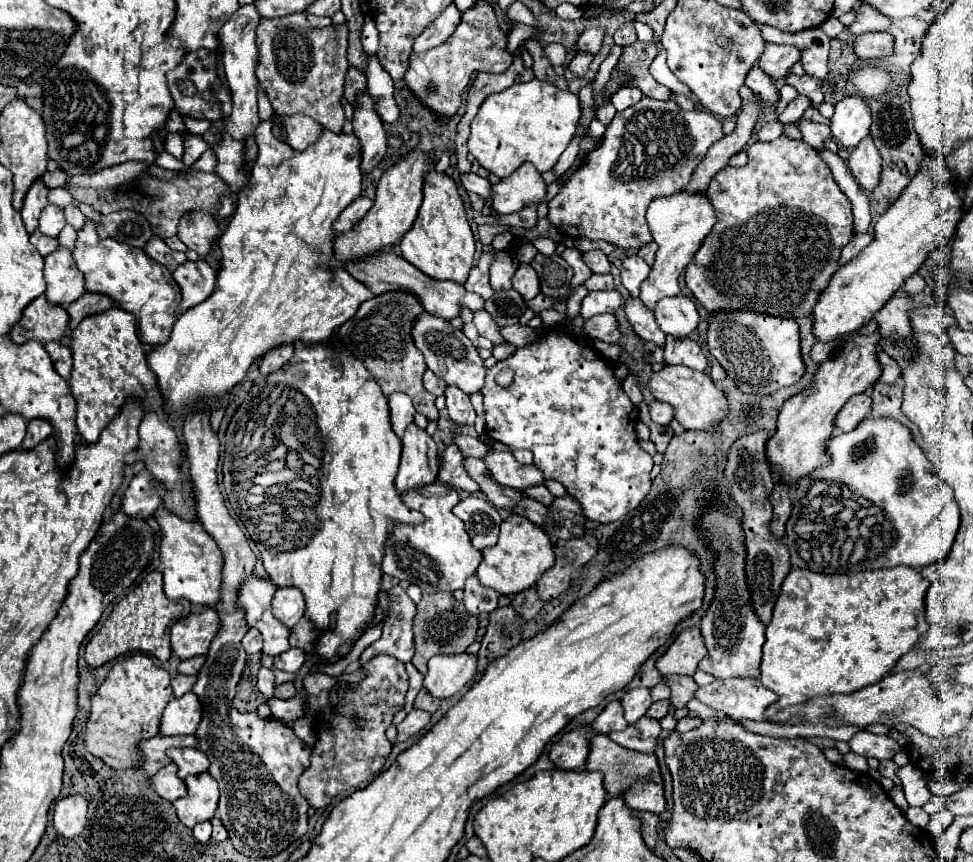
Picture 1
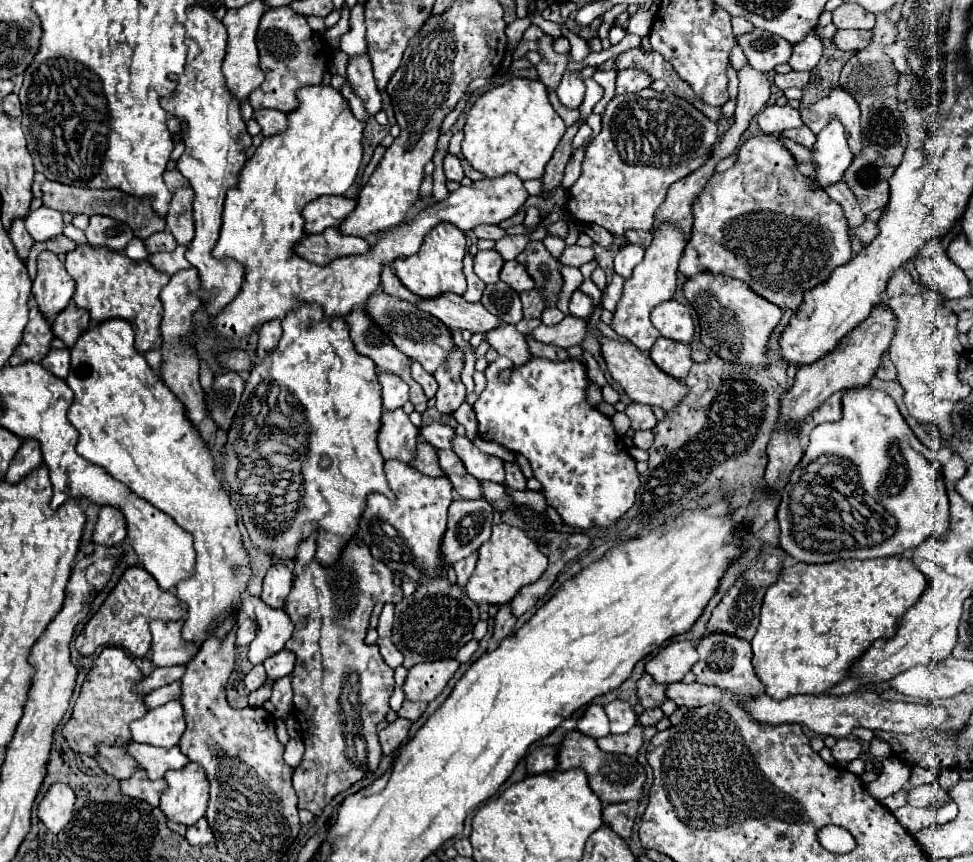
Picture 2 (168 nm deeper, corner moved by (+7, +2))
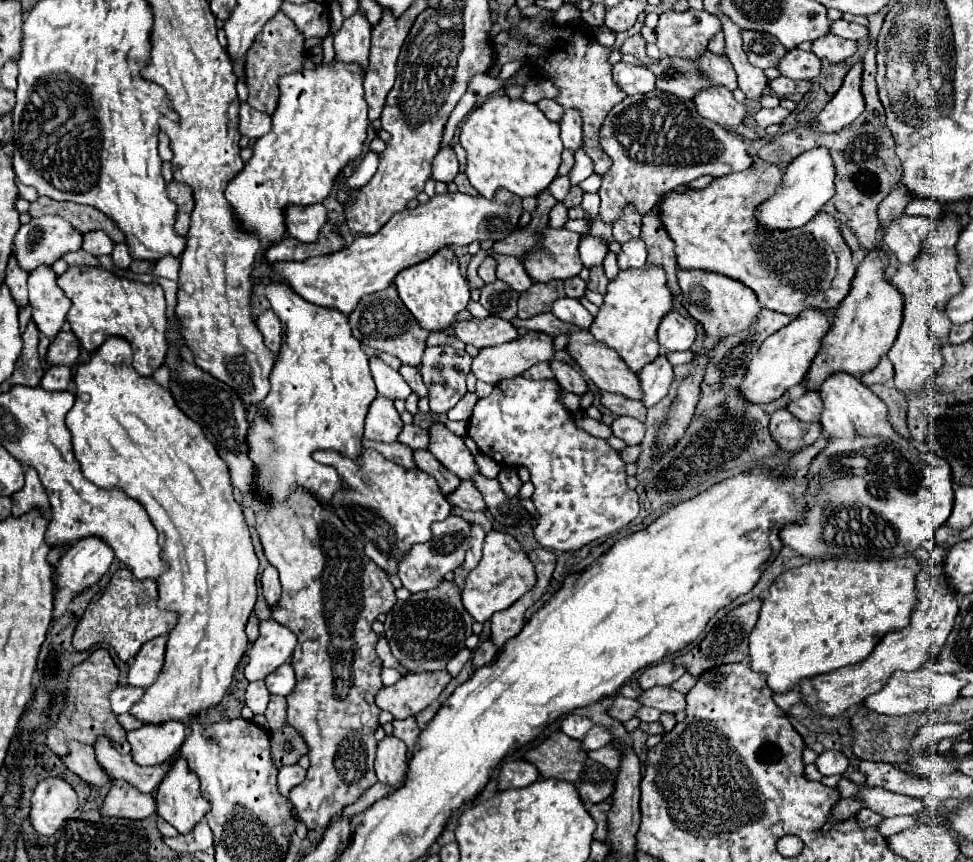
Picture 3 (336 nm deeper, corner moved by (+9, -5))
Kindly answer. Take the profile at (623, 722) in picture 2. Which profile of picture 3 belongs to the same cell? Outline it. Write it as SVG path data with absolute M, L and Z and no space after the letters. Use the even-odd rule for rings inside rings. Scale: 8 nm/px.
M596 724L596 726L586 734L586 738L582 740L582 746L584 746L586 750L598 750L598 748L610 744L610 742L614 742L612 730L610 730L608 726Z

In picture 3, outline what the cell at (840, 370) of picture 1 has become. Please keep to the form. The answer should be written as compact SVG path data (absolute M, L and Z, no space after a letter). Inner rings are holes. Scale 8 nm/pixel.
M870 250L868 256L860 262L856 276L852 280L852 288L848 296L840 302L836 316L832 320L832 328L824 338L824 346L814 358L812 368L804 378L806 390L818 392L824 380L836 372L846 372L854 378L860 378L862 374L874 370L880 358L888 354L902 322L902 296L898 296L898 290L886 282L886 264L888 260L880 250Z

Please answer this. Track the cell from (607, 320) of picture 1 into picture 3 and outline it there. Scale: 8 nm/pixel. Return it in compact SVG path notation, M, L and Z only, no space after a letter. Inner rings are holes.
M528 330L524 336L500 344L500 346L490 346L490 348L482 348L480 354L474 358L472 362L472 372L476 374L478 380L484 380L488 384L498 384L498 380L504 378L512 378L512 376L520 376L524 368L530 368L532 364L538 362L548 362L552 356L556 354L554 350L554 338L544 334L544 332L536 332L536 330Z

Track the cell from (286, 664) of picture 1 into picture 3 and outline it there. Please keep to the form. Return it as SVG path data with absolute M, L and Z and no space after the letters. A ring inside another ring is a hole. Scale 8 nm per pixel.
M290 662L282 664L280 668L276 668L270 676L266 676L266 688L270 694L278 694L278 696L288 696L296 684L294 680L294 670L290 666Z

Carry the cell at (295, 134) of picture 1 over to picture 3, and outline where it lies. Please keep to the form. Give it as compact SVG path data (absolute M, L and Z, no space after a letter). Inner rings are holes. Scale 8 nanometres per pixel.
M248 104L240 106L240 122L238 128L244 136L248 138L260 138L266 132L270 132L272 128L272 118L264 112L258 112L254 108L250 108Z

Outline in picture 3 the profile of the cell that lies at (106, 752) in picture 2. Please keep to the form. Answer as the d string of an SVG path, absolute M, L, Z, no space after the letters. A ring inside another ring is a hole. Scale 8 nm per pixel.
M70 742L70 752L62 760L74 774L78 774L82 780L90 784L110 784L112 782L112 778L104 772L104 768L100 768L96 754L94 754L94 746Z

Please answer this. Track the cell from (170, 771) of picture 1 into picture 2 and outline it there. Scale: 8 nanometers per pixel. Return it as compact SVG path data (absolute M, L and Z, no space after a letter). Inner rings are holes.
M136 769L132 777L120 781L120 791L128 797L134 797L134 799L140 799L140 801L146 801L150 805L158 805L158 799L160 799L160 793L166 789L166 781L160 779L160 781L150 781L146 775L144 775L144 769Z

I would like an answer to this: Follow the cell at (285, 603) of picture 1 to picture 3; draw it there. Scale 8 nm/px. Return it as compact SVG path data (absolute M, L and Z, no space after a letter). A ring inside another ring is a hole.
M268 566L268 568L262 572L262 594L264 594L266 604L268 604L270 608L280 600L282 588L280 588L278 570L276 570L274 566Z

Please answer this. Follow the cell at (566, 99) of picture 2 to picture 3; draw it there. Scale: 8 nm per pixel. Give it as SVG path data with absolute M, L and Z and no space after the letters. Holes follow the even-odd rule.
M576 108L564 110L560 120L560 134L564 146L570 150L576 150L582 144L582 124L580 124L580 112Z

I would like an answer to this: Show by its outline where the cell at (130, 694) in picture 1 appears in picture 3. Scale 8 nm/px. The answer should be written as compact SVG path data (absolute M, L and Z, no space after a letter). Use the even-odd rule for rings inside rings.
M104 648L94 650L88 660L84 660L80 666L76 666L72 670L66 706L60 712L58 722L54 726L50 726L46 732L46 744L54 754L66 756L68 754L68 742L72 742L72 740L84 742L84 744L96 744L96 740L102 736L108 738L110 744L118 752L130 754L126 730L120 726L120 722L116 720L116 714L110 708L110 692L114 688L118 688L118 678L120 678L120 670L116 668L110 652Z

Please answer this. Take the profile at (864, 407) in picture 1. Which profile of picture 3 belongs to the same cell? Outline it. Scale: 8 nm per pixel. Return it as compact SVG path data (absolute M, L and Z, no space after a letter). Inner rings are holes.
M806 392L802 398L790 402L788 410L802 422L818 422L824 410L824 402L818 392Z

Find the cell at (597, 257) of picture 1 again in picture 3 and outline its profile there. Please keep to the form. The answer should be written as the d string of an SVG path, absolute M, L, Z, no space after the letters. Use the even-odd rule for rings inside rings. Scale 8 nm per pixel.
M546 228L542 232L542 248L530 252L524 260L524 268L536 282L548 282L548 280L566 280L572 276L578 276L578 272L584 268L578 252L580 234L570 232L566 228Z

